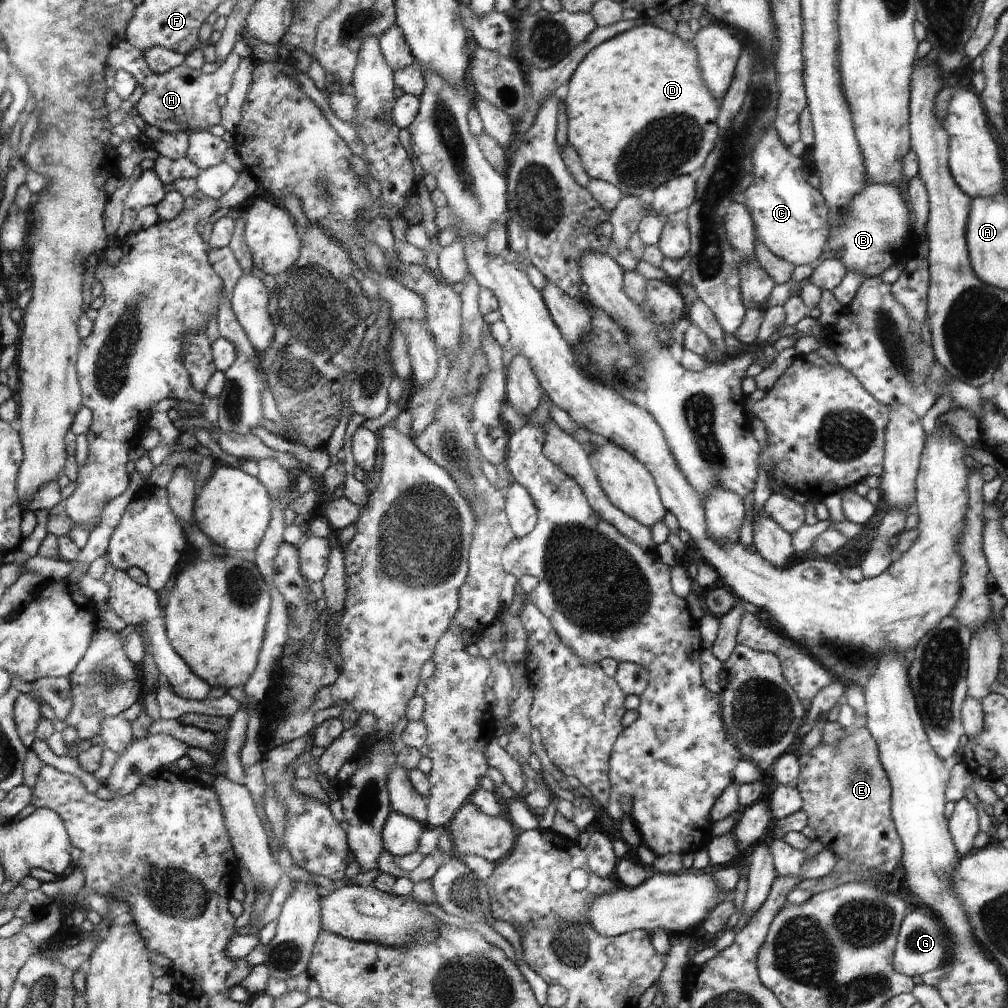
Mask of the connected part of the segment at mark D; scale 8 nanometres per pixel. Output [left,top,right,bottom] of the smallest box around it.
[563,25,721,197]

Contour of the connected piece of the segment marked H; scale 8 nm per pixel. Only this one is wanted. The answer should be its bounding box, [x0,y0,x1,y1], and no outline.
[108,40,241,134]

